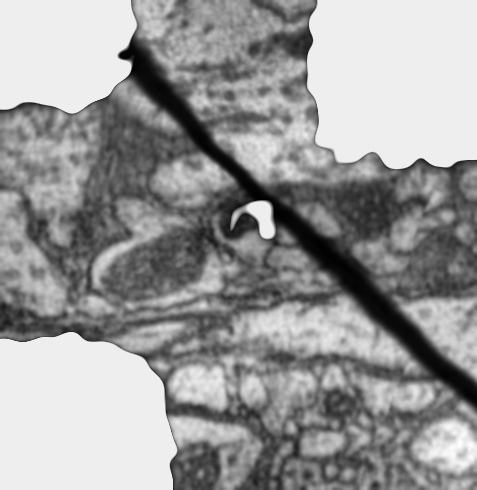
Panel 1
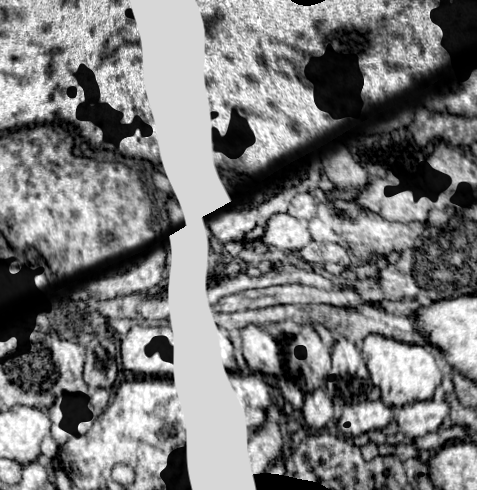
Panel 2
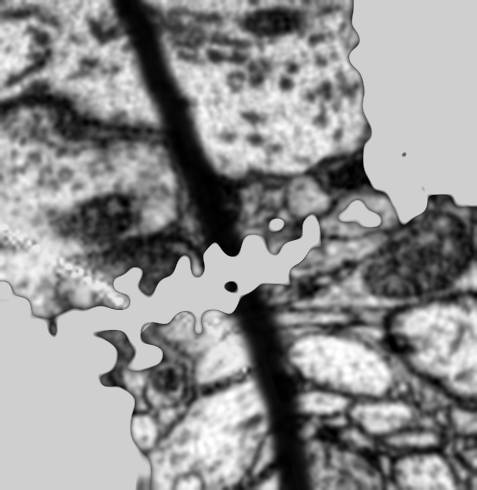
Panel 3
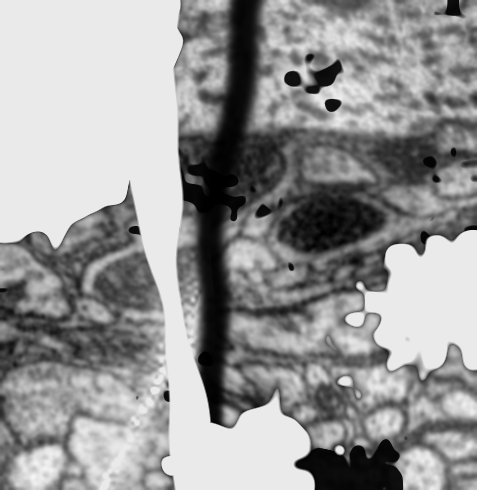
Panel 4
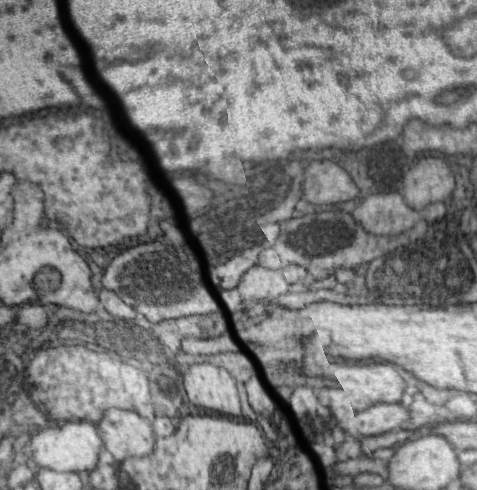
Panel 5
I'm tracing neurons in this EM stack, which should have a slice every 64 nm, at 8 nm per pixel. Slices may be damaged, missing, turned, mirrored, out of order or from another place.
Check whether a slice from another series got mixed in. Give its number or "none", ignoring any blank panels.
none

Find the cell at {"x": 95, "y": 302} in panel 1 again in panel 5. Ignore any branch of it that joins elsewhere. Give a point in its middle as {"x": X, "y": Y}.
{"x": 112, "y": 304}

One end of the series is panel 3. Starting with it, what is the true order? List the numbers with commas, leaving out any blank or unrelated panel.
3, 2, 5, 4, 1

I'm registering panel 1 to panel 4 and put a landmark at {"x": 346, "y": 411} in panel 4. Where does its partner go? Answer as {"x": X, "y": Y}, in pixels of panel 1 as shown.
{"x": 359, "y": 418}

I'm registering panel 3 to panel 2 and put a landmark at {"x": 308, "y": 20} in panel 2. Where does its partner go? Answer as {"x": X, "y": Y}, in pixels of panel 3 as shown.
{"x": 237, "y": 1}

